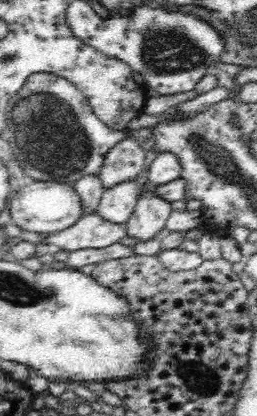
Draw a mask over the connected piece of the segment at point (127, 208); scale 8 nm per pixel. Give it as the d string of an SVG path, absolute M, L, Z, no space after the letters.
M128 178L105 187L96 213L112 223L127 223L136 210L140 192L141 185L135 178Z

